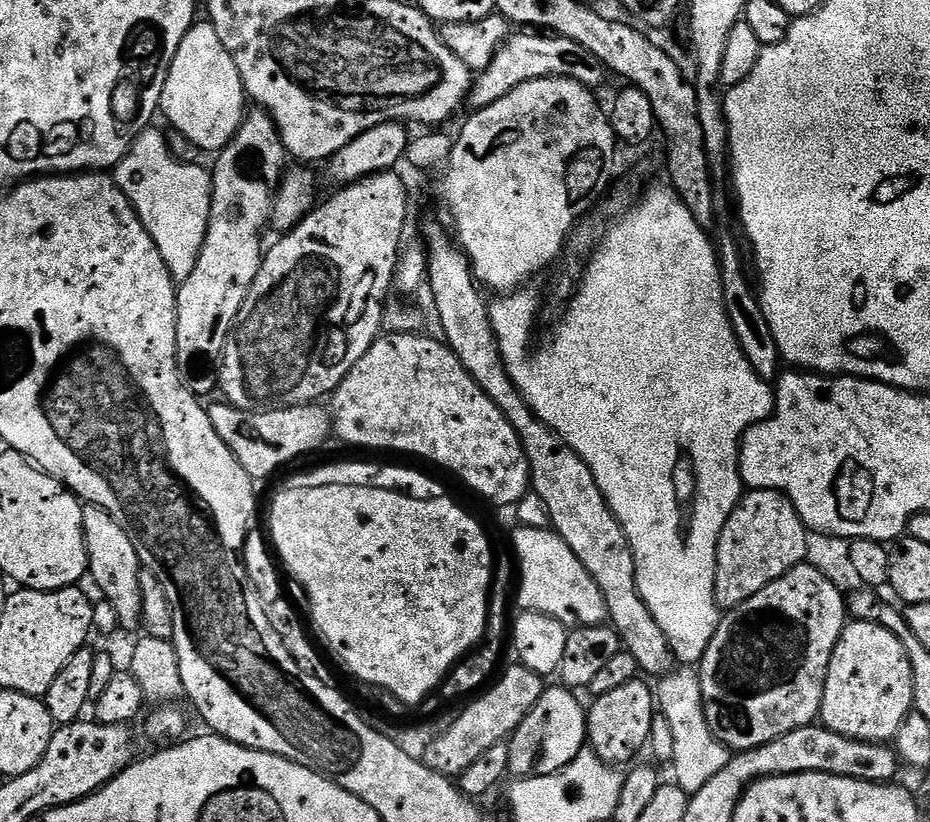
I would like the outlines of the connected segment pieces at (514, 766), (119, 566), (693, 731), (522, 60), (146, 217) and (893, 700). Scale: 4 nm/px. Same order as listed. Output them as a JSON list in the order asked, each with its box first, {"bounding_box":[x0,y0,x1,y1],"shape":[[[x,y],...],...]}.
[{"bounding_box":[507,684,588,778],"shape":[[[560,684],[545,687],[542,698],[536,703],[534,710],[530,710],[530,714],[524,719],[522,726],[518,726],[518,730],[512,733],[510,741],[507,743],[508,770],[513,777],[523,778],[533,774],[549,776],[559,772],[570,762],[574,762],[574,758],[578,758],[578,754],[585,751],[588,739],[588,717],[585,705],[580,705],[580,700],[576,696],[579,695],[573,689]]]},{"bounding_box":[82,504,142,632],"shape":[[[84,504],[82,514],[84,541],[88,551],[88,571],[101,587],[104,599],[114,606],[114,614],[118,614],[118,622],[123,631],[132,632],[141,627],[142,590],[140,589],[141,563],[130,536],[122,530],[106,510],[93,504]]]},{"bounding_box":[654,667,730,795],"shape":[[[695,667],[679,668],[673,669],[657,681],[658,686],[655,685],[654,688],[654,699],[659,713],[666,718],[666,722],[670,723],[670,730],[673,731],[674,754],[676,755],[672,763],[672,770],[674,770],[673,781],[685,793],[692,795],[697,793],[703,786],[706,786],[710,779],[714,778],[719,770],[726,766],[726,762],[730,759],[730,750],[717,739],[713,731],[710,730],[709,723],[706,722],[699,671]]]},{"bounding_box":[467,30,606,110],"shape":[[[520,30],[509,35],[508,41],[494,54],[494,62],[472,81],[472,90],[468,93],[467,107],[479,110],[498,102],[498,98],[506,98],[510,90],[522,86],[526,82],[534,82],[538,78],[570,78],[582,86],[593,90],[606,77],[604,61],[594,58],[586,46],[578,46],[578,42],[570,42],[570,38],[562,38],[551,34],[541,34],[536,30]]]},{"bounding_box":[114,126,212,282],"shape":[[[149,126],[116,165],[114,179],[158,246],[172,279],[182,282],[190,278],[204,245],[210,218],[212,178],[209,169],[175,160],[168,149],[167,138],[156,126]]]},{"bounding_box":[819,620,912,744],"shape":[[[865,620],[845,623],[838,638],[838,646],[834,646],[834,654],[830,658],[830,670],[826,674],[826,690],[819,714],[823,727],[846,738],[869,740],[879,744],[891,741],[895,737],[911,711],[912,671],[902,642],[898,642],[893,632],[886,630],[881,624],[871,624]]]}]

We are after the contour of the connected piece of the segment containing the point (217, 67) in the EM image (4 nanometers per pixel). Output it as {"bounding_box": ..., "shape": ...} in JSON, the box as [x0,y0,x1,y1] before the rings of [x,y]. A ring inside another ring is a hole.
{"bounding_box":[160,22,246,154],"shape":[[[207,22],[193,23],[182,38],[182,46],[170,62],[166,82],[162,86],[160,112],[186,139],[211,154],[219,153],[234,138],[246,115],[244,83],[230,58],[230,50],[222,46],[218,30]]]}

